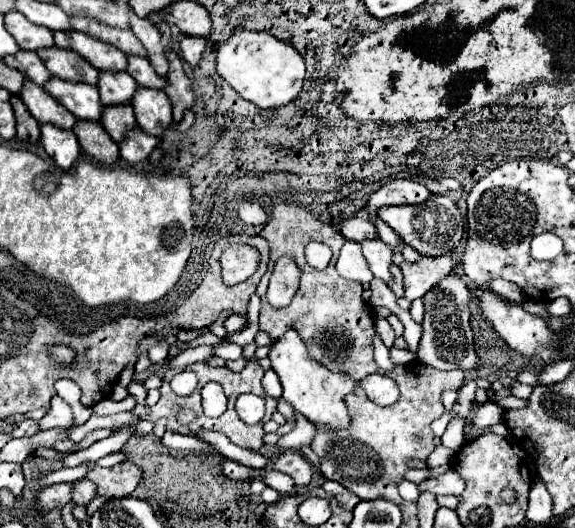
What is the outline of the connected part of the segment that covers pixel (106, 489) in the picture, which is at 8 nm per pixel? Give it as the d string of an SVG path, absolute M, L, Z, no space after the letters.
M119 463L113 469L101 469L101 467L93 467L87 473L87 479L91 479L97 485L99 495L107 495L107 497L125 497L129 495L139 479L141 479L141 469L133 463Z

